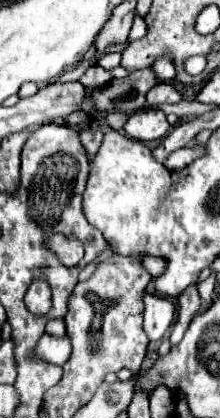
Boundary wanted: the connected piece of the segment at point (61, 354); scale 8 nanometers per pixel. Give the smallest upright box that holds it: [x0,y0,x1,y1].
[33,334,71,366]

